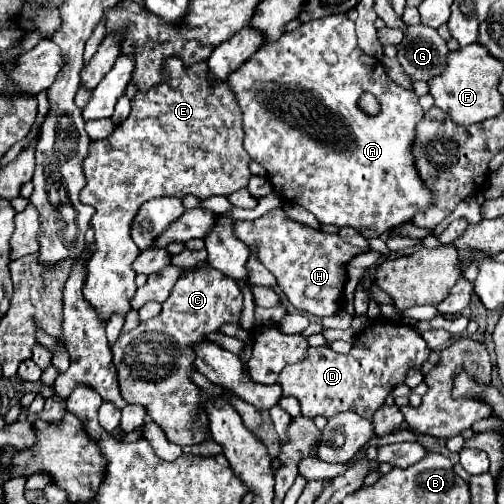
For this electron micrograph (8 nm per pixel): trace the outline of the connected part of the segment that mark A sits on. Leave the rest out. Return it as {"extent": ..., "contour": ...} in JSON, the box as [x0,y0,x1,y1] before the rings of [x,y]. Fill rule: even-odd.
{"extent":[227,13,431,239],"contour":[[[341,13],[341,15],[329,15],[329,17],[323,17],[323,19],[315,19],[315,21],[303,23],[295,31],[285,33],[277,43],[263,45],[247,63],[241,65],[241,69],[237,69],[235,73],[229,75],[227,85],[237,95],[237,103],[241,107],[241,111],[243,111],[245,151],[249,153],[249,157],[253,161],[261,163],[267,169],[269,181],[273,183],[273,189],[275,189],[275,193],[281,199],[305,207],[309,213],[313,213],[317,217],[319,223],[331,223],[331,225],[337,225],[337,227],[351,225],[365,239],[369,239],[369,237],[379,237],[383,231],[387,231],[387,229],[391,229],[391,227],[395,227],[395,225],[399,225],[403,221],[411,221],[417,211],[423,211],[423,209],[427,209],[431,205],[431,193],[421,183],[419,173],[417,173],[417,169],[413,165],[413,157],[411,157],[411,145],[413,145],[413,139],[415,139],[415,125],[423,117],[423,109],[419,105],[419,99],[417,99],[417,95],[413,91],[409,91],[409,89],[397,85],[393,79],[389,79],[389,75],[385,73],[385,67],[381,63],[377,63],[375,57],[369,57],[369,55],[365,55],[359,49],[357,35],[355,35],[355,23],[349,21],[345,13]],[[365,91],[373,93],[377,97],[377,101],[381,103],[381,113],[375,115],[375,117],[365,115],[357,107],[357,99]]]}

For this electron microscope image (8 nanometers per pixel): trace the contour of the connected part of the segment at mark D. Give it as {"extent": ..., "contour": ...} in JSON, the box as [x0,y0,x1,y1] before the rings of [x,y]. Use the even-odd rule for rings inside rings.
{"extent":[277,321,431,419],"contour":[[[375,321],[359,333],[349,355],[339,355],[325,347],[311,347],[307,359],[285,367],[277,383],[283,387],[283,395],[299,399],[303,415],[309,419],[317,415],[329,419],[343,411],[355,411],[371,419],[391,389],[405,381],[409,369],[421,369],[429,353],[431,349],[415,329],[389,321]]]}

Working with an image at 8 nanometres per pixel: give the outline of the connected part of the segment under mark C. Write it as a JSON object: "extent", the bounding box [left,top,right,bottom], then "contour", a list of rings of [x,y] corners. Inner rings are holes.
{"extent":[113,265,243,447],"contour":[[[203,265],[195,271],[187,271],[175,283],[169,299],[163,303],[159,317],[143,321],[137,329],[121,333],[113,345],[113,365],[117,367],[119,391],[127,403],[143,405],[147,415],[165,431],[171,443],[181,447],[205,441],[209,435],[209,419],[203,409],[201,391],[191,383],[189,373],[195,359],[193,345],[205,341],[209,333],[219,331],[223,323],[239,325],[239,313],[243,307],[243,295],[239,285],[221,271]],[[197,425],[197,431],[191,427]]]}

